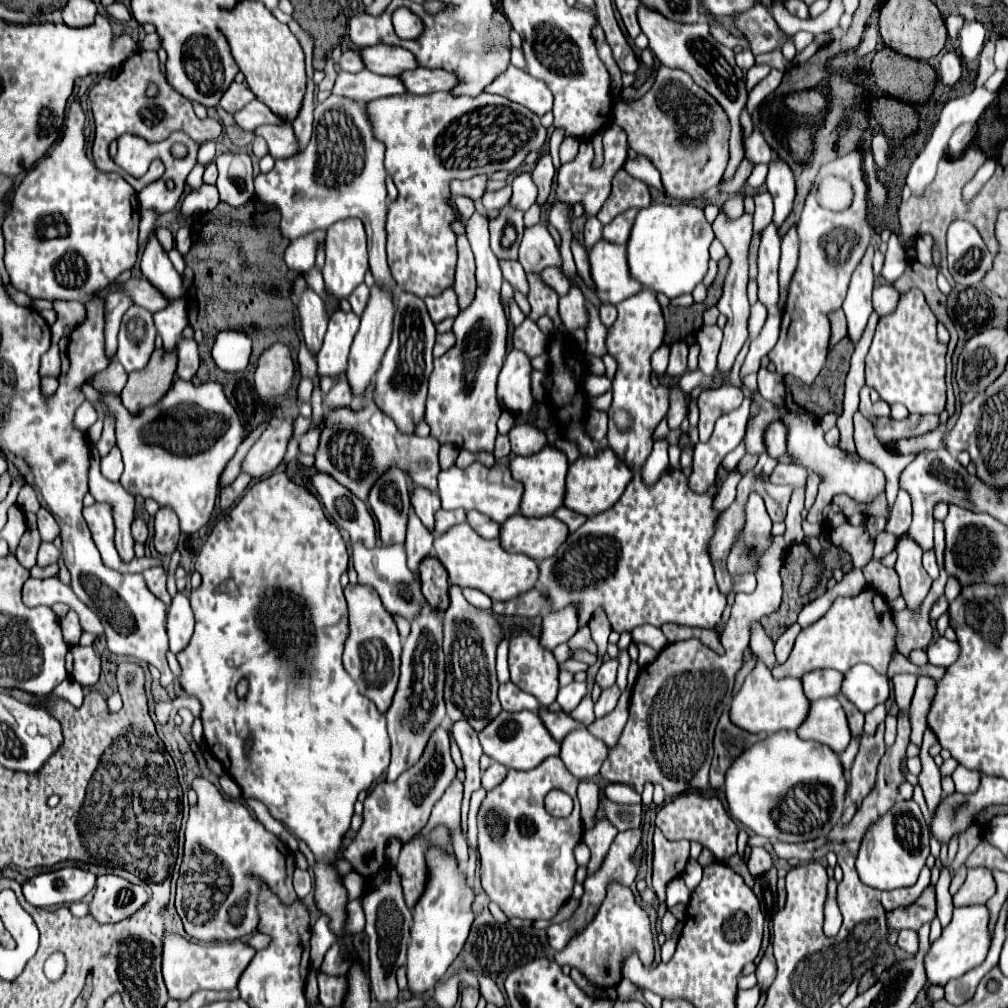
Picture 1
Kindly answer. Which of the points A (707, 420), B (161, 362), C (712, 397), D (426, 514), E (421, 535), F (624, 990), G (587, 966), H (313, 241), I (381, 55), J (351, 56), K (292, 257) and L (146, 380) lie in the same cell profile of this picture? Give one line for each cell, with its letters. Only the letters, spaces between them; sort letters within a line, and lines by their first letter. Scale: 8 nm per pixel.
A C
B L
D
E
F
G
H K
I
J

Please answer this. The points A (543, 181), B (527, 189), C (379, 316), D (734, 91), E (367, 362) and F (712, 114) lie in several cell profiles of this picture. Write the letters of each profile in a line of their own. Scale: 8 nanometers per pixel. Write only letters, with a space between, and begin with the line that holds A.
A
B
C E
D
F

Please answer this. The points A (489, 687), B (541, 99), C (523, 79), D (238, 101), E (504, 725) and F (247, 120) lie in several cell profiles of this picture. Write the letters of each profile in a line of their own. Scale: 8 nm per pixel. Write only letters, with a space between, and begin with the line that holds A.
A
B C
D
E
F

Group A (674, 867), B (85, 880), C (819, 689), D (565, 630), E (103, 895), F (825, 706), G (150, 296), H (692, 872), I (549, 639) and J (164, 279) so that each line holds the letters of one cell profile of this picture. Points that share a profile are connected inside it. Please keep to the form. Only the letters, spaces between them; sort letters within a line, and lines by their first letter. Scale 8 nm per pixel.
A
B
C
D I
E
F
G
H
J

